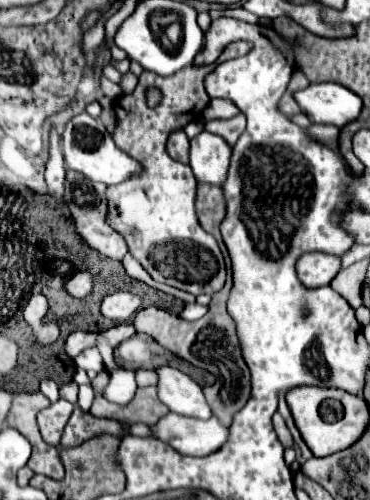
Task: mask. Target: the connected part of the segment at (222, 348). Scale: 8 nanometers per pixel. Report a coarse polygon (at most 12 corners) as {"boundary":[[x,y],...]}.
{"boundary":[[231,274],[201,320],[141,308],[137,332],[217,378],[203,388],[223,424],[251,396],[225,308]]}

